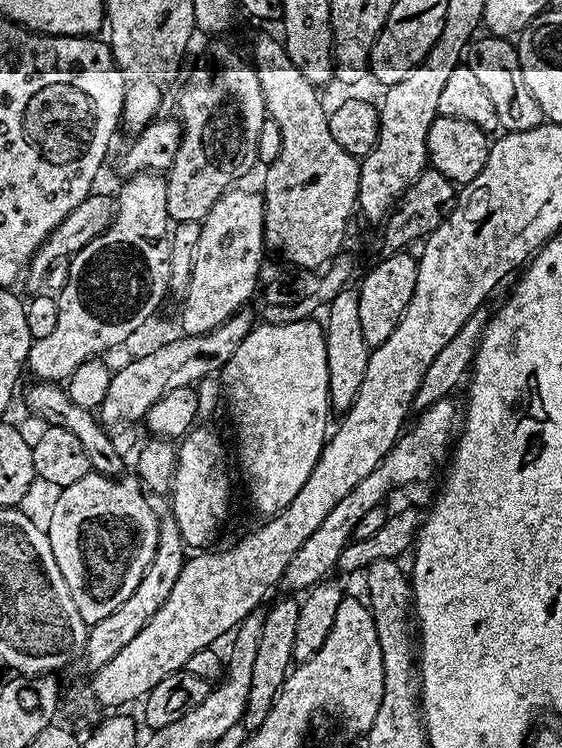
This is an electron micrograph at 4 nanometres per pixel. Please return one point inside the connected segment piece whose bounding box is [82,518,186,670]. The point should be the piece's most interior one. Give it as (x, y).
(105, 639)

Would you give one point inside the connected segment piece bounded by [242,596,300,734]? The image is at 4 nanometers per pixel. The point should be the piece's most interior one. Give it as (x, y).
(273, 661)

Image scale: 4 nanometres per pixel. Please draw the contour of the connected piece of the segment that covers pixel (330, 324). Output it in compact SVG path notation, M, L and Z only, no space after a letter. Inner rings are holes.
M355 287L343 288L326 305L328 321L323 321L326 342L326 366L328 367L328 402L333 413L347 413L348 408L358 398L362 378L366 378L368 353L366 338L362 338L362 321L358 319L359 291Z

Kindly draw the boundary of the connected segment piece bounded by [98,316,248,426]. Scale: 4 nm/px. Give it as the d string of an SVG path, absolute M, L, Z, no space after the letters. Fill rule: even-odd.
M244 316L244 320L240 320L240 324L232 324L232 328L224 328L224 332L207 332L201 336L177 335L177 340L172 340L169 344L160 344L153 352L148 352L145 356L140 356L137 360L132 360L129 364L124 364L120 369L111 373L112 381L106 392L106 398L98 407L98 419L101 425L111 426L110 424L122 424L118 426L132 426L135 420L143 421L152 406L159 399L166 398L170 390L179 387L195 385L196 380L200 380L203 376L208 376L211 372L219 373L223 369L224 363L232 357L232 336L240 336L240 332L244 332L244 324L248 324L248 316Z

